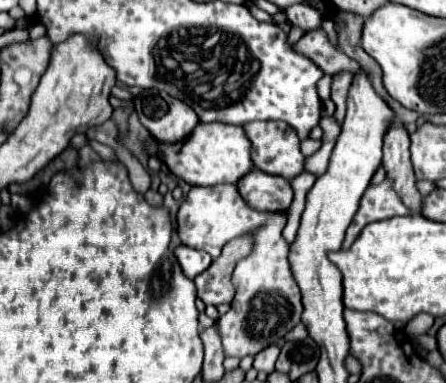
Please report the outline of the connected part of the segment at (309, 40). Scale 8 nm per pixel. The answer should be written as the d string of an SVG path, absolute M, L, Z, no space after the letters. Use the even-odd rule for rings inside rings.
M320 29L320 33L306 33L298 43L292 45L294 51L308 57L310 61L316 61L316 65L326 73L338 73L340 69L348 69L356 73L360 69L358 61L350 59L348 55L340 53L328 39L328 35Z

